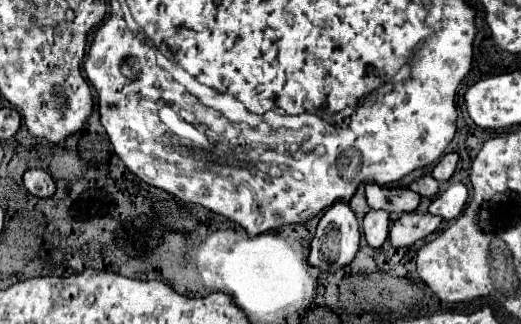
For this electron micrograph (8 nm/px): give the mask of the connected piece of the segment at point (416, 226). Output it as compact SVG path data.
M420 212L402 214L390 230L390 244L394 248L412 246L414 242L432 234L440 226L440 222L442 218L432 216L432 214L420 214Z

